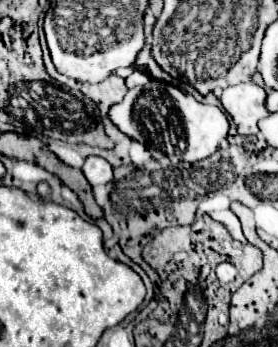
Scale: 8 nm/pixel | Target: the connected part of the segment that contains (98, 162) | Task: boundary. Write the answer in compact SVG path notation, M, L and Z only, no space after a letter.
M89 156L81 168L81 172L85 174L85 178L89 180L91 186L97 184L107 184L113 178L113 168L107 160L99 158L99 156Z

